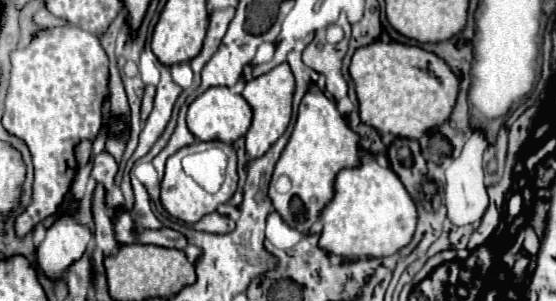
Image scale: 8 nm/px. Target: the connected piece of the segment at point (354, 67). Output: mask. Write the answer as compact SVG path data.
M376 40L366 48L358 48L358 52L354 52L352 56L350 76L356 86L362 122L376 128L378 132L390 132L400 138L420 138L426 130L446 122L458 96L458 78L452 74L452 70L442 58L418 46L406 46L400 42Z

